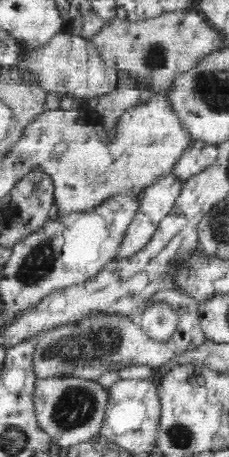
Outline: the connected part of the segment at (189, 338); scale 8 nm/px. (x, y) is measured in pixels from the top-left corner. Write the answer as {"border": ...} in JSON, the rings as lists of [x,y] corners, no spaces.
{"border":[[[170,288],[158,291],[149,306],[163,302],[179,313],[179,325],[170,340],[160,343],[150,339],[141,327],[131,322],[128,317],[96,314],[74,326],[58,327],[37,335],[32,355],[33,373],[42,380],[72,377],[96,381],[110,371],[120,371],[127,366],[145,365],[158,368],[177,354],[202,343],[205,334],[196,301]]]}

